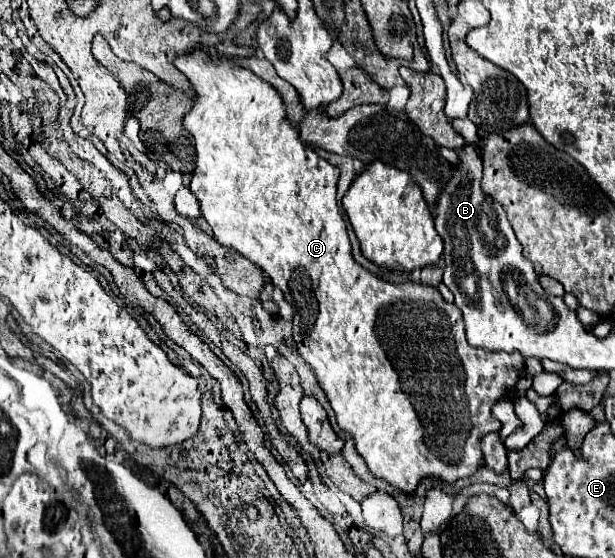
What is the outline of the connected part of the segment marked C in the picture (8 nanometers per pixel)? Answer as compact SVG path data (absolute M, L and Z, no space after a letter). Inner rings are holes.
M195 47L185 55L177 55L173 59L173 65L183 71L183 75L189 79L189 83L193 87L193 107L183 117L183 125L193 135L195 151L197 151L195 169L191 173L189 189L199 199L203 217L211 225L215 239L225 247L233 247L239 255L247 257L251 263L261 267L269 275L271 283L275 287L279 287L283 291L285 299L291 303L291 307L293 307L293 339L297 343L299 355L317 373L319 385L325 391L325 395L327 395L327 399L329 399L329 403L331 403L331 407L337 415L339 427L353 435L355 447L357 447L359 455L367 461L369 471L375 477L385 479L393 487L401 489L403 493L415 491L417 483L423 477L429 477L429 475L435 475L435 477L449 481L449 483L473 475L477 471L477 467L483 465L481 437L491 433L491 431L501 429L501 423L491 415L491 407L499 397L507 395L509 387L513 387L517 383L517 377L523 371L523 357L519 353L503 353L503 351L487 351L487 349L471 347L465 339L463 315L461 315L459 307L447 303L435 287L427 287L427 285L413 283L413 281L407 281L407 283L383 281L383 279L375 277L373 273L369 273L365 267L361 267L353 259L351 241L349 241L349 235L347 235L347 225L345 225L345 219L339 211L337 197L335 197L339 169L335 165L331 165L329 161L325 161L323 157L319 157L313 151L313 147L305 145L299 139L297 129L287 119L285 105L283 105L277 89L267 85L267 81L259 79L249 69L235 65L235 61L231 57L213 55L205 47Z

